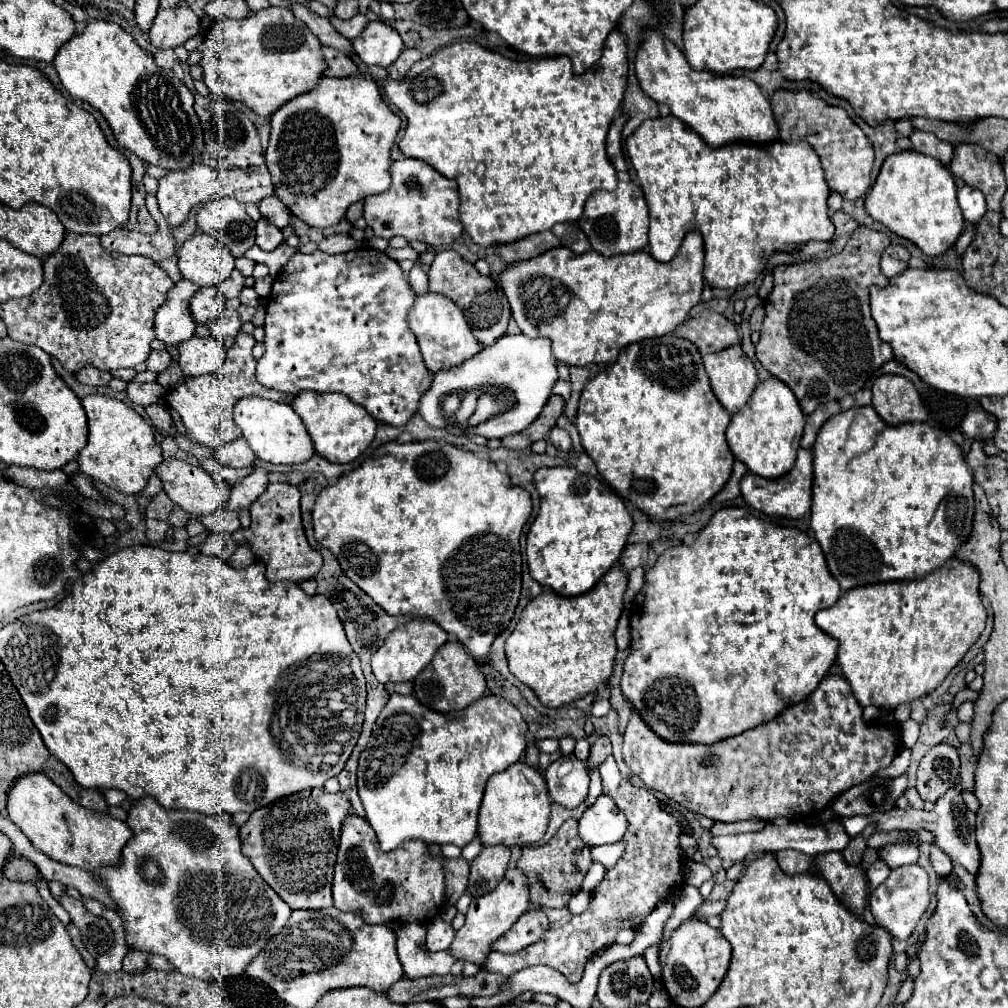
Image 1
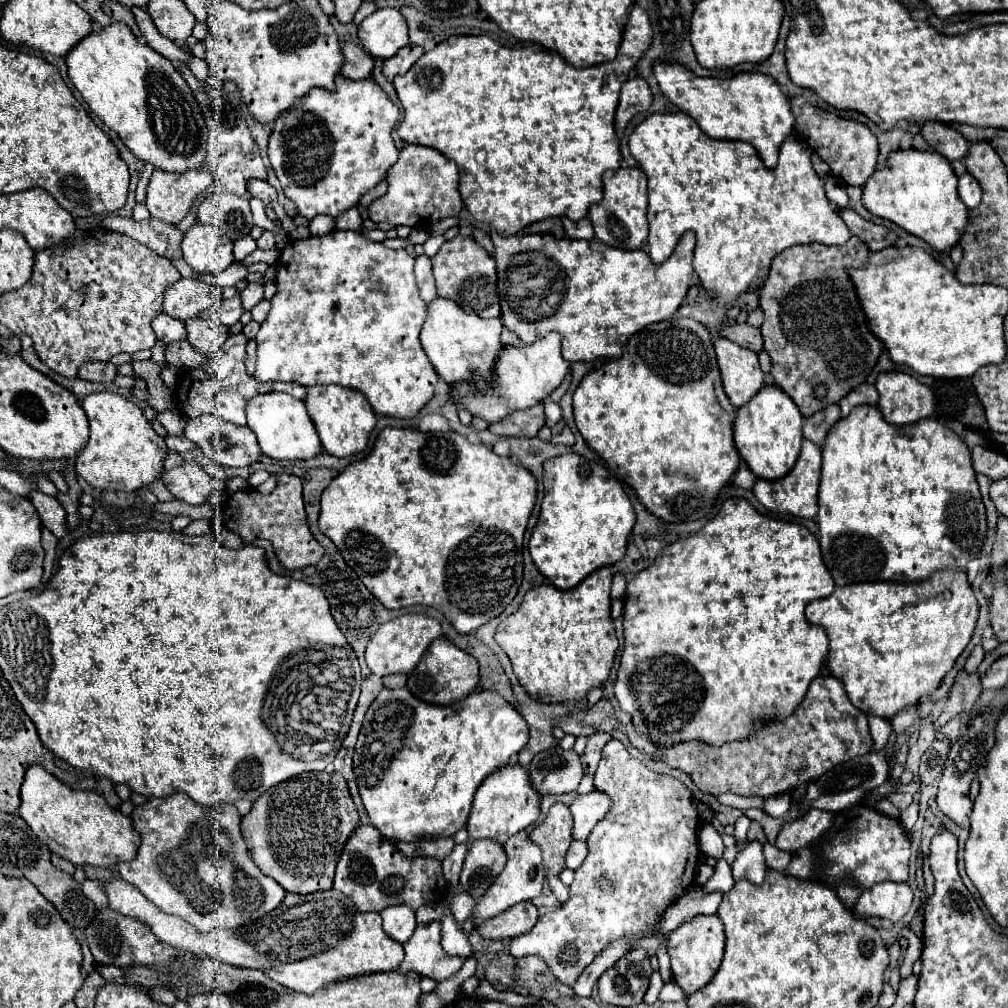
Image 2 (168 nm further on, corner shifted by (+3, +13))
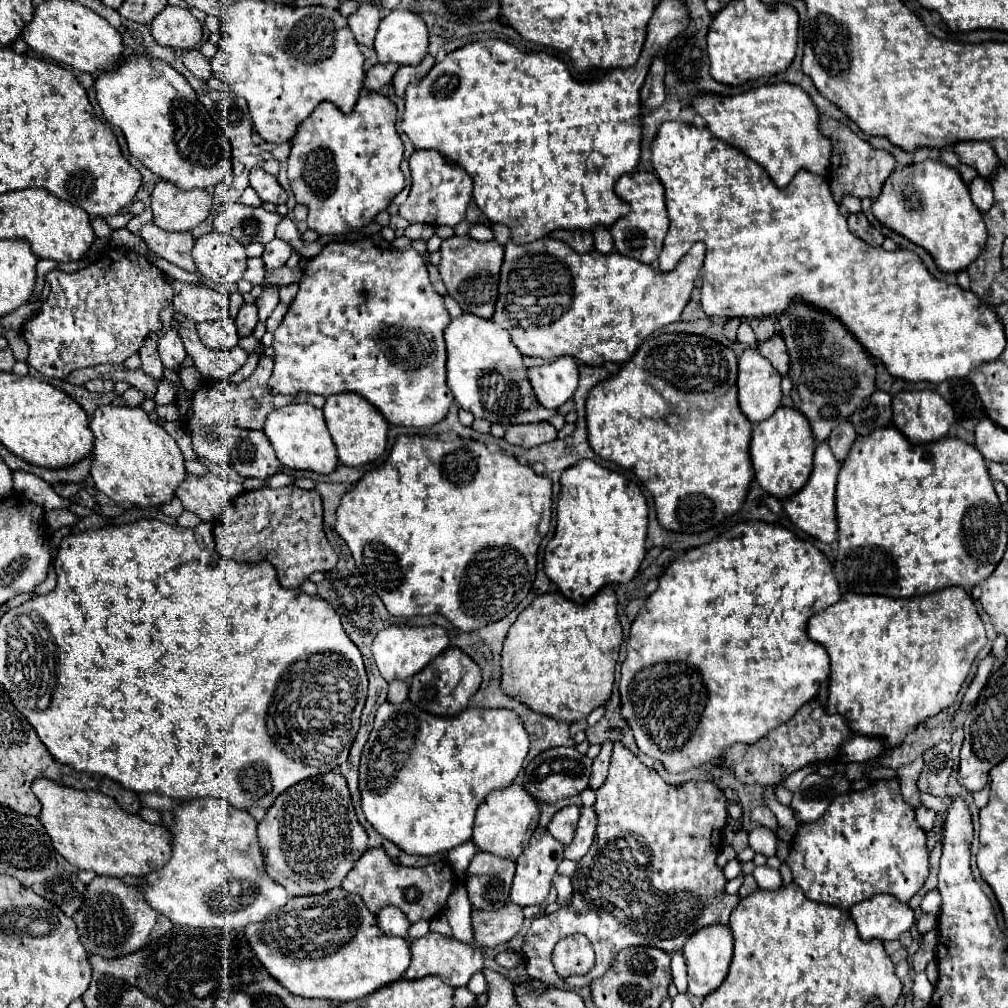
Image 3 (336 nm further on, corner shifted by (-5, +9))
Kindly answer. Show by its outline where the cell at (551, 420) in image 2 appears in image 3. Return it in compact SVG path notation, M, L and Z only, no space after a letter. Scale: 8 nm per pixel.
M461 314L445 328L445 342L447 342L447 386L451 388L455 402L471 412L475 418L485 418L491 424L529 424L529 422L543 422L549 420L555 410L543 408L533 394L529 394L529 378L527 368L523 364L523 354L513 344L507 330L497 326L491 320L477 318L475 314Z

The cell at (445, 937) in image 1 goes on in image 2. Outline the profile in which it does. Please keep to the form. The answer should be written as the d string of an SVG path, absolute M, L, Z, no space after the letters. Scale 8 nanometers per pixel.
M437 920L429 924L417 924L413 936L403 944L405 958L399 970L403 974L405 972L423 974L427 978L433 978L435 982L449 978L463 966L466 959L447 956L439 940L441 940L441 924Z

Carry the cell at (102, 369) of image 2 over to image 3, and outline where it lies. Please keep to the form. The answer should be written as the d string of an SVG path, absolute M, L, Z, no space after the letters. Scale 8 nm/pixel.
M97 378L97 380L85 382L85 388L87 388L89 392L111 392L111 390L113 390L113 382L111 382L111 380L101 380L101 378Z

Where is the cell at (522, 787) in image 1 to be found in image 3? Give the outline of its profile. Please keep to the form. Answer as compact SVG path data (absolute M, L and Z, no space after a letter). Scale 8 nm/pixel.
M511 784L503 790L493 790L477 808L473 824L473 842L481 852L497 854L501 858L517 860L525 846L529 846L531 834L539 822L539 804L525 792L521 784Z

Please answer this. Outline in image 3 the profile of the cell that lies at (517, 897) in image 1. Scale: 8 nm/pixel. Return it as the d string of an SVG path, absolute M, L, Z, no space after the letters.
M537 828L533 832L533 838L529 842L529 848L525 848L525 852L517 858L517 872L515 872L515 880L513 880L513 888L511 888L511 902L517 906L529 906L529 904L541 904L549 890L551 890L551 880L557 874L557 866L563 860L563 846L561 842L557 842L547 830Z

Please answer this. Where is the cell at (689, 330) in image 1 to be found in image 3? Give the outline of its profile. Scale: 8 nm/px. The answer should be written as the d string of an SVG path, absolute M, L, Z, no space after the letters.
M773 336L771 340L759 342L757 350L777 368L777 372L781 372L781 376L787 376L787 372L789 372L789 354L787 354L787 346L785 346L783 338Z

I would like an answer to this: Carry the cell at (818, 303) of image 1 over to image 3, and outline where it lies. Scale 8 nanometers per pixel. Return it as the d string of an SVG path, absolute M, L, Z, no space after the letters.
M793 304L781 318L779 318L779 326L783 332L783 340L787 342L787 352L791 356L791 370L789 370L789 378L793 382L793 404L797 410L801 410L801 414L809 420L813 436L817 438L817 442L825 442L833 430L833 426L837 426L837 422L847 420L853 410L857 406L861 406L861 402L873 394L875 390L875 366L871 364L871 356L865 352L865 348L849 334L849 330L835 320L833 316L815 310L807 304Z

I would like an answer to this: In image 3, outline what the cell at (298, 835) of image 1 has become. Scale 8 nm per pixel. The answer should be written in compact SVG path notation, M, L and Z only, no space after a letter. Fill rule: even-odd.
M339 772L297 782L293 790L285 790L259 822L257 836L259 846L267 848L267 874L291 896L313 896L339 888L347 872L367 850L367 834L355 816L347 782ZM339 846L343 846L343 854L339 854Z

